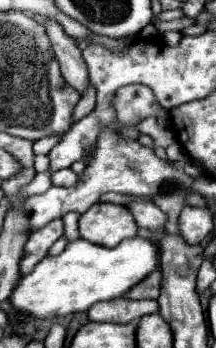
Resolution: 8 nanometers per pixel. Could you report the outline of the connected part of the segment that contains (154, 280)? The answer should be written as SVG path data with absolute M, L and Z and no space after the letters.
M156 270L152 272L146 280L142 280L136 288L132 288L130 294L126 294L126 298L132 298L132 300L144 300L144 298L158 298L158 292L160 292L160 284L162 284L162 274Z

